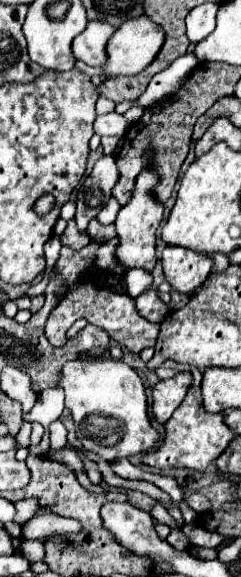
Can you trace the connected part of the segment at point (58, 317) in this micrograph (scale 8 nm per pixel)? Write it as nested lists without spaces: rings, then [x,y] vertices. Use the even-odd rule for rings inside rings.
[[[93,242],[81,250],[61,248],[61,256],[55,264],[55,270],[63,276],[63,280],[67,284],[67,294],[53,308],[53,312],[45,324],[45,336],[51,346],[59,348],[65,344],[65,332],[71,328],[71,324],[79,318],[85,318],[89,324],[103,328],[111,340],[119,342],[119,346],[125,346],[127,350],[139,354],[141,350],[155,346],[155,340],[159,334],[159,324],[145,322],[145,318],[139,316],[139,312],[135,308],[135,300],[129,294],[115,294],[111,290],[97,290],[97,286],[89,274],[89,266],[95,260],[97,248],[99,248],[99,244],[93,244]]]

